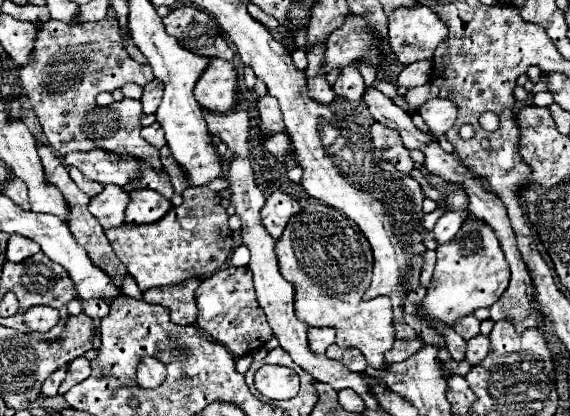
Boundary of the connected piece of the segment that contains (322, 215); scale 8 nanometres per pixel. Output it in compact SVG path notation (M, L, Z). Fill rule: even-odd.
M312 203L296 213L276 241L282 277L296 287L296 317L312 327L336 329L336 345L358 349L370 367L384 367L384 353L394 345L392 301L362 301L372 277L372 249L354 221L330 205Z

